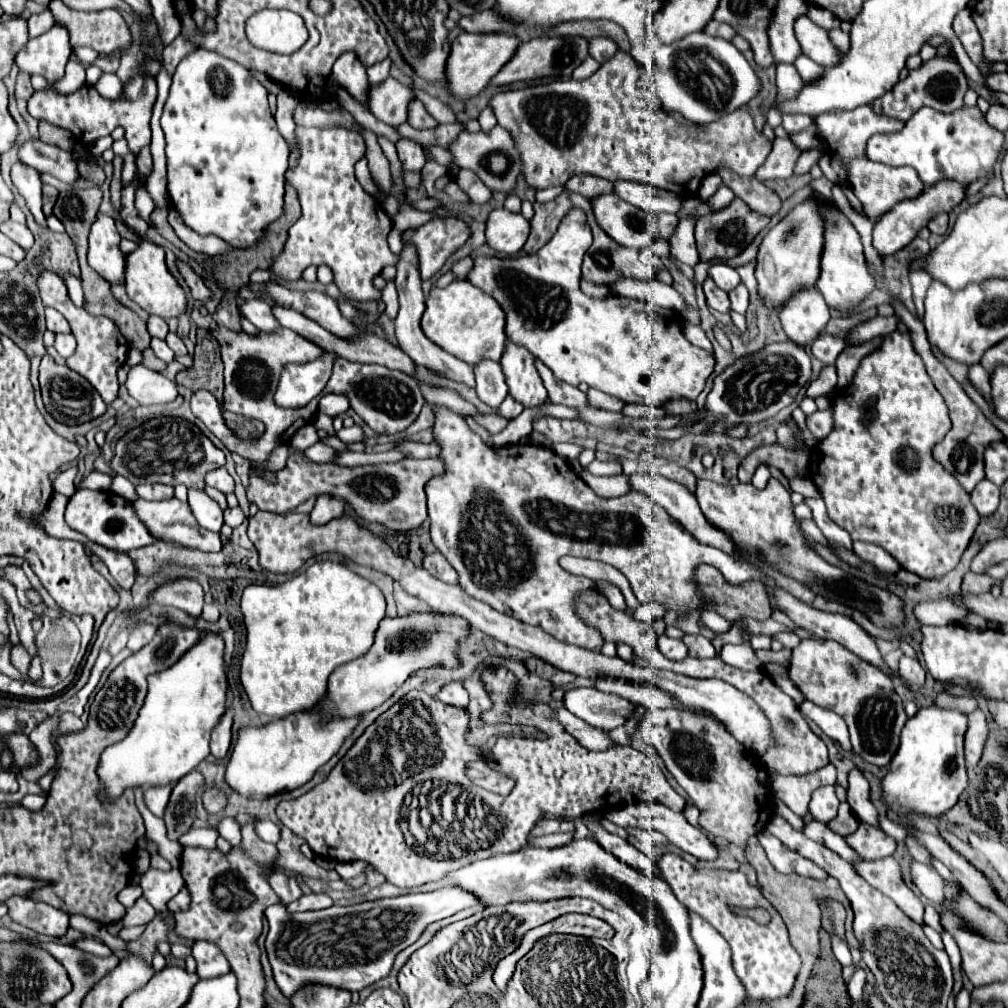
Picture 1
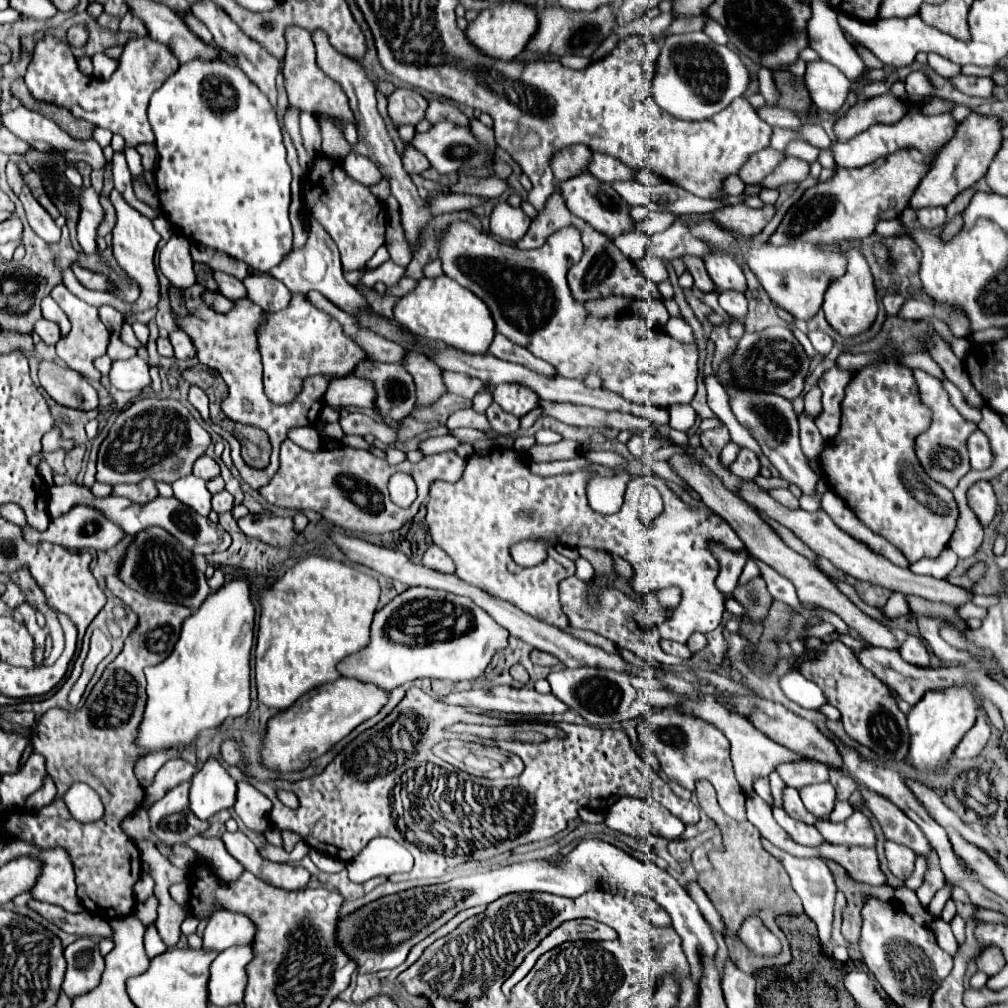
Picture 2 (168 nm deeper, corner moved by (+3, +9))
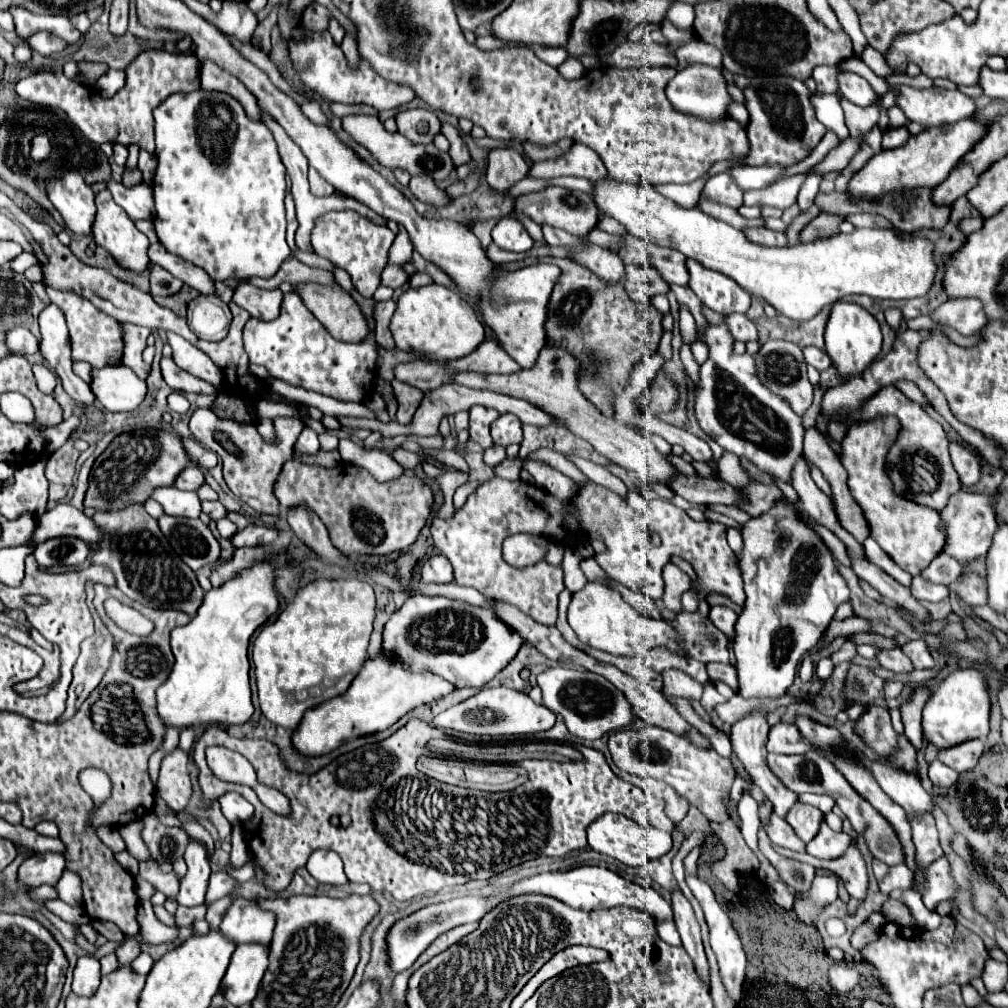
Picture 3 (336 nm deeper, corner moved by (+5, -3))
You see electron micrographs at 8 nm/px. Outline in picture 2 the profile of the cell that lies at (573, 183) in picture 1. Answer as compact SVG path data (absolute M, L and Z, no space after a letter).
M571 145L571 147L563 149L561 153L555 153L555 157L551 159L555 181L561 183L573 175L579 175L579 171L589 165L589 161L587 161L591 157L589 153L591 153L591 149L587 149L585 145Z

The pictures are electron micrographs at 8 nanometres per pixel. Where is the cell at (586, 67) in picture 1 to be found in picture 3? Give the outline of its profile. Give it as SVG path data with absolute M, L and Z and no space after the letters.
M567 59L565 63L561 63L559 67L557 67L557 71L559 71L559 75L563 77L563 79L579 79L579 77L583 77L583 73L585 73L585 67L581 65L581 61L577 61L577 59Z

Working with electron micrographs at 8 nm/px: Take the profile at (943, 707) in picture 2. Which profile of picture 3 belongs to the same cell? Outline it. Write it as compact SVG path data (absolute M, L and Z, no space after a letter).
M975 669L953 671L929 697L923 707L923 737L937 749L949 749L957 743L979 739L989 733L989 695L983 673Z

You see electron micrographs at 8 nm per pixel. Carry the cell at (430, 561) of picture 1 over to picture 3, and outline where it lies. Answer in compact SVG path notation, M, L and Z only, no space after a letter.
M433 555L421 567L421 581L425 583L451 583L453 571L451 563L443 555Z

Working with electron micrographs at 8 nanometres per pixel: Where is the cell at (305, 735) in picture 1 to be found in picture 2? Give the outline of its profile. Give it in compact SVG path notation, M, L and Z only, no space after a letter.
M341 677L305 693L295 701L293 707L271 717L267 725L265 747L261 751L265 767L281 771L299 771L307 767L309 761L327 753L331 745L347 737L357 725L377 715L385 707L387 699L389 691L349 677Z

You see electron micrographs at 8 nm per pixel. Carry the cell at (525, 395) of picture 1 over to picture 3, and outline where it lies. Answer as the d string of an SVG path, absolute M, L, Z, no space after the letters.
M501 413L491 425L491 437L495 443L501 443L501 445L521 443L523 429L521 429L519 417L515 417L513 413Z

